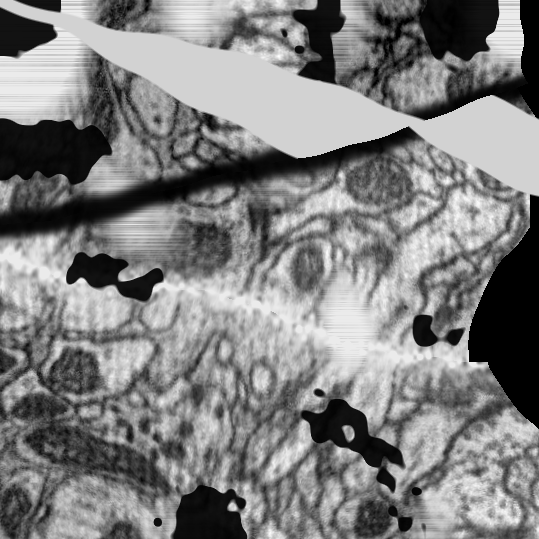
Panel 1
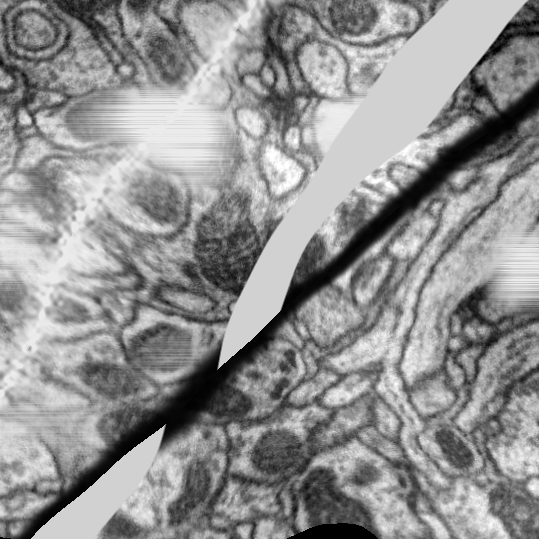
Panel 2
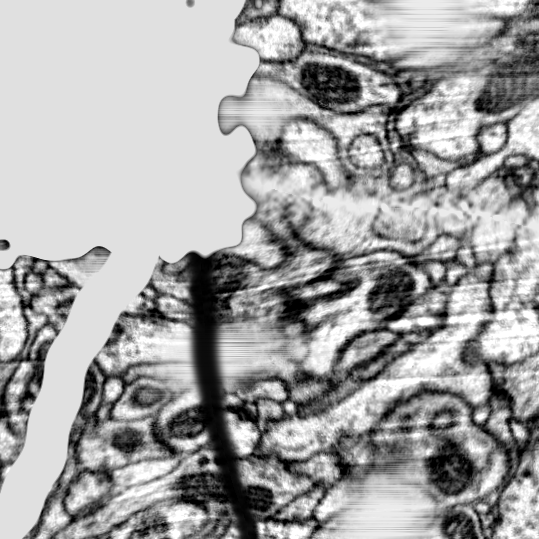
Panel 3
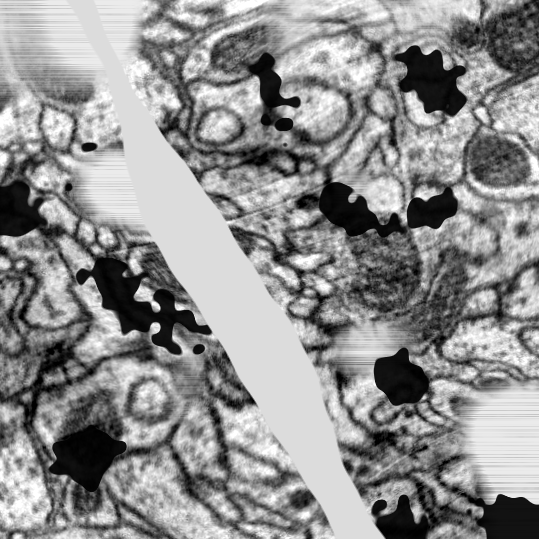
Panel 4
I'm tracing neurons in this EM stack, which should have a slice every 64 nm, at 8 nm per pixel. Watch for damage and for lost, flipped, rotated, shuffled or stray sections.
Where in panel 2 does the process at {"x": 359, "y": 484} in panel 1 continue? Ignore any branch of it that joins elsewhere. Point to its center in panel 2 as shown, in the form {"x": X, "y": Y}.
{"x": 435, "y": 394}

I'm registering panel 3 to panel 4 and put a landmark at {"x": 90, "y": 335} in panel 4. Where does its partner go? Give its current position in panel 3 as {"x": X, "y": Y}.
{"x": 475, "y": 366}

